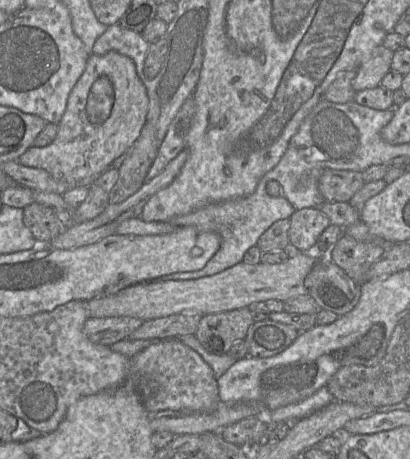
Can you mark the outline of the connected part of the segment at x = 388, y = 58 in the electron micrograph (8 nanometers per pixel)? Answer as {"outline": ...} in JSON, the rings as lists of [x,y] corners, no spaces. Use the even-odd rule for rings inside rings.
{"outline":[[[383,44],[373,50],[369,58],[357,68],[357,75],[352,81],[356,93],[381,85],[381,80],[391,70],[393,53]]]}

